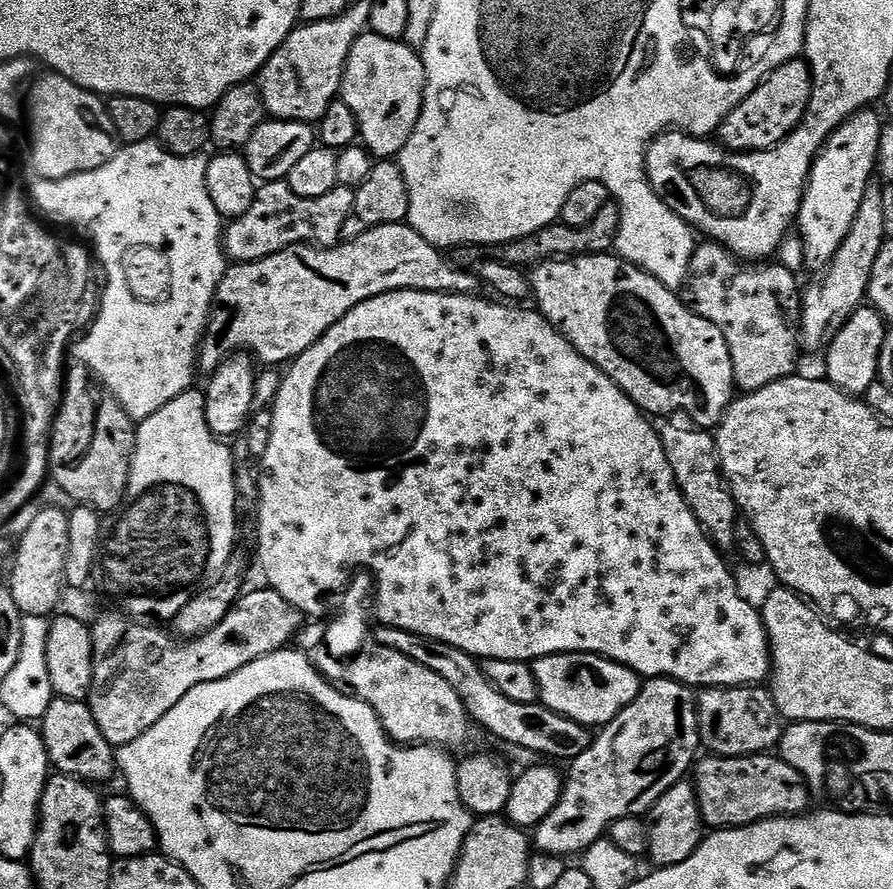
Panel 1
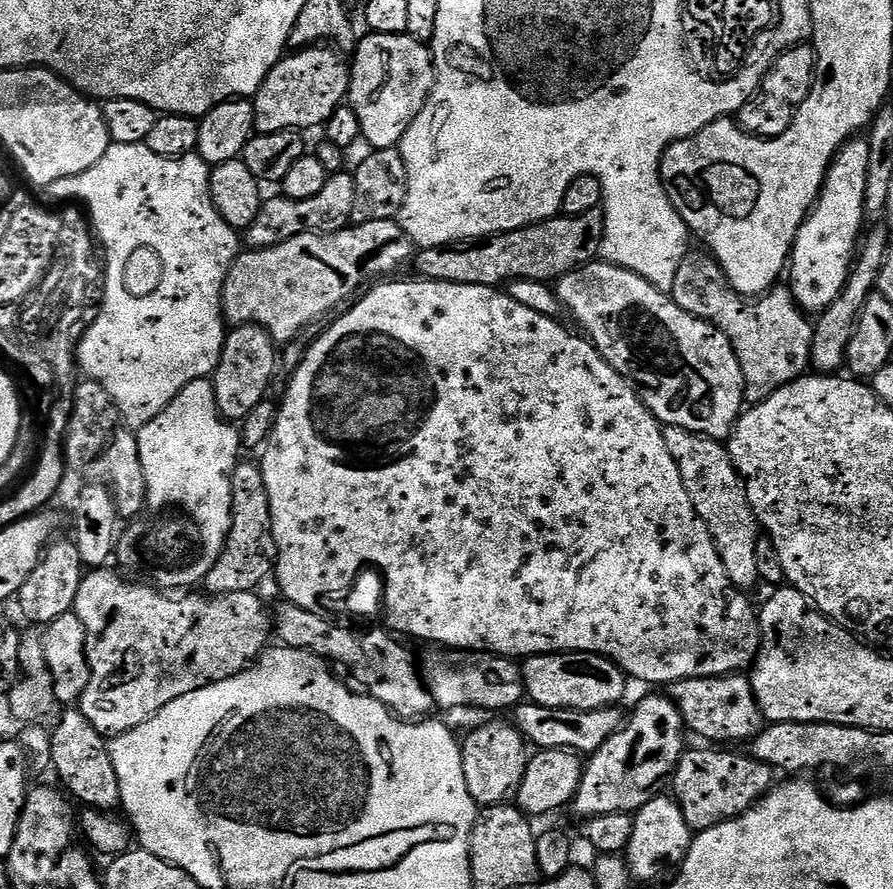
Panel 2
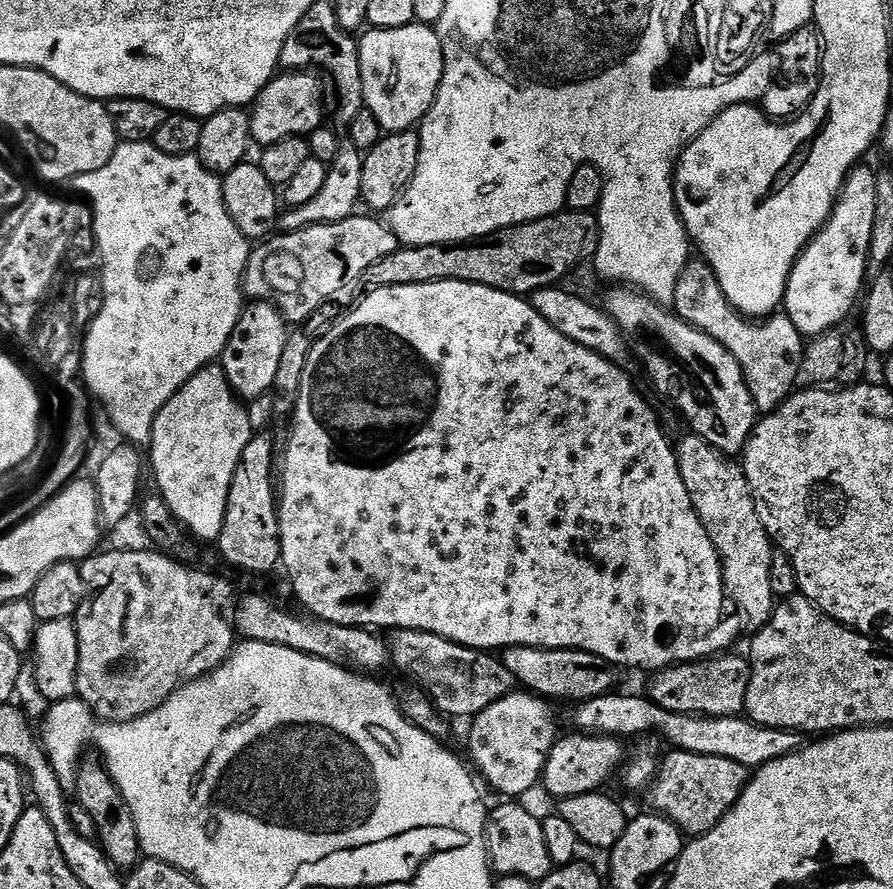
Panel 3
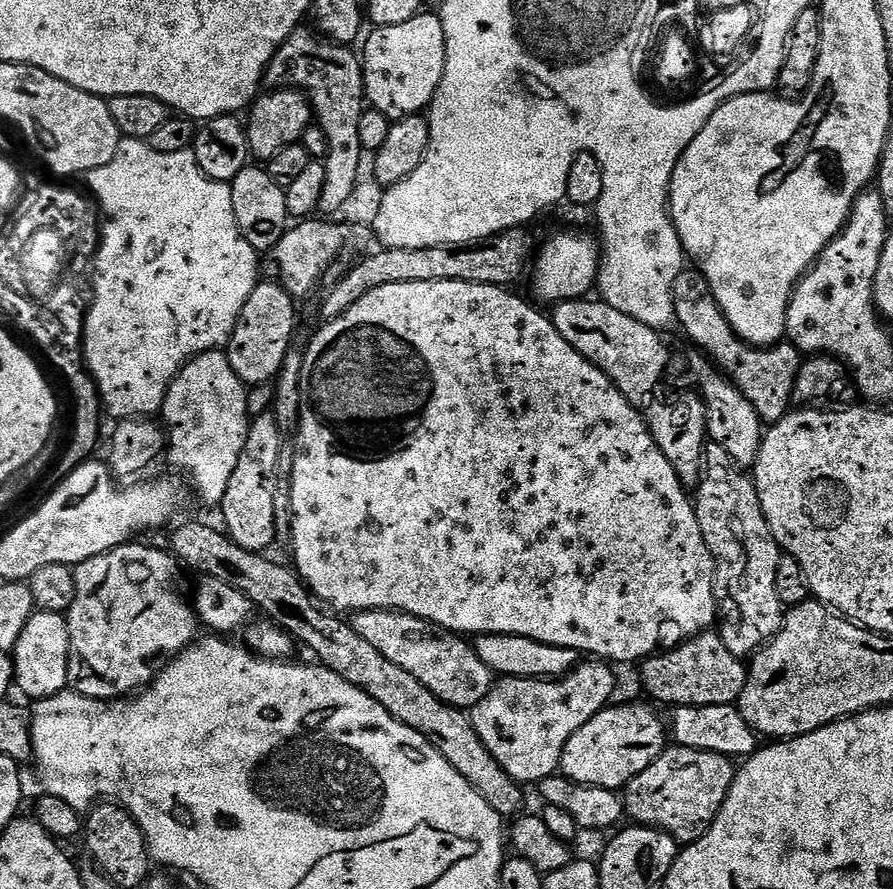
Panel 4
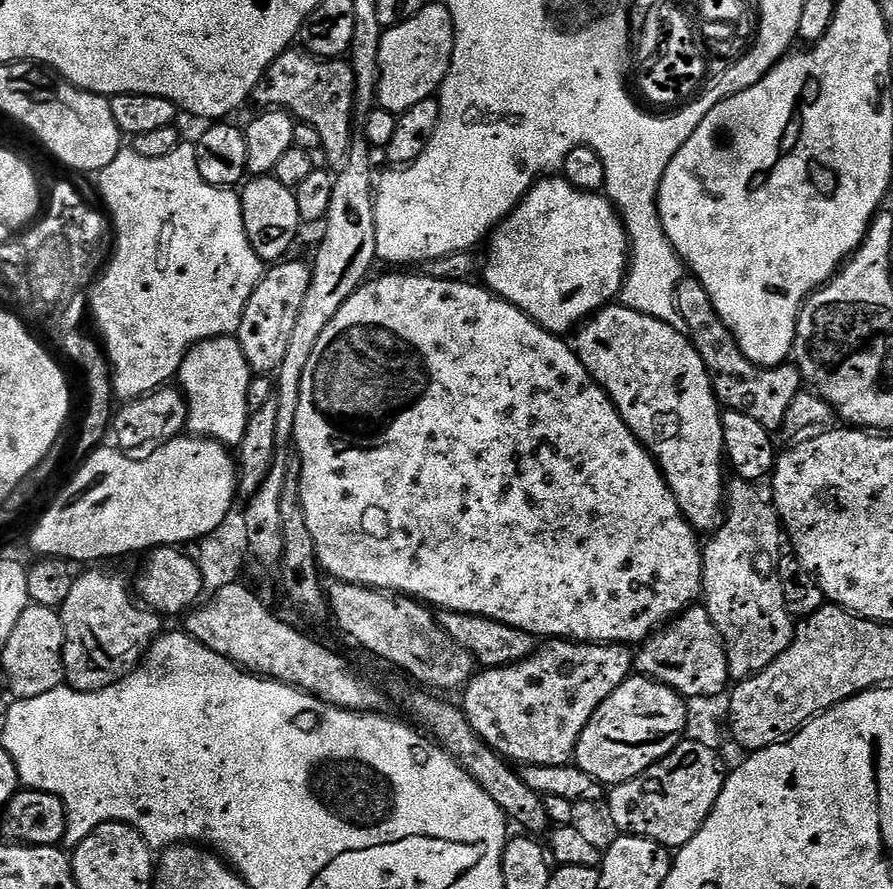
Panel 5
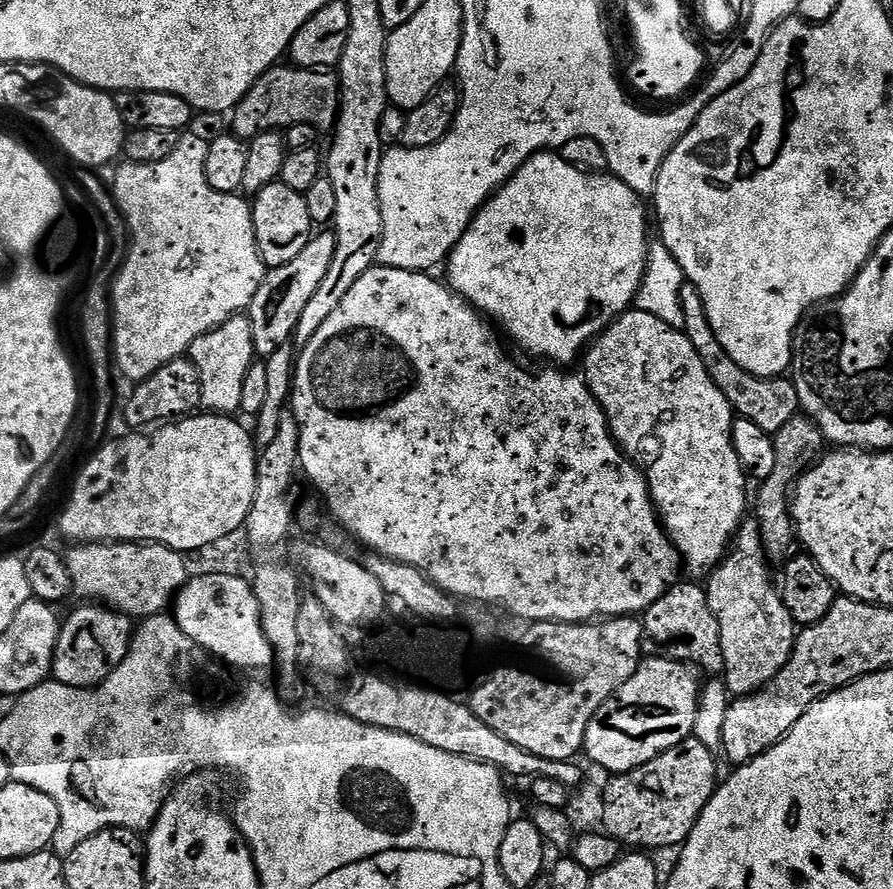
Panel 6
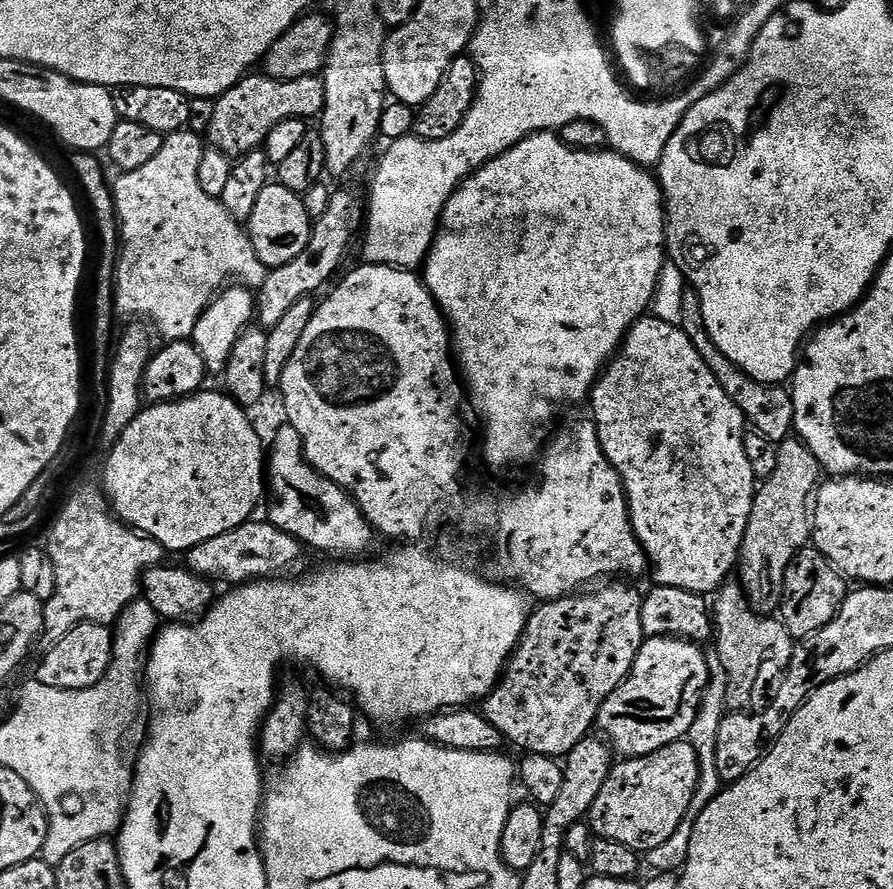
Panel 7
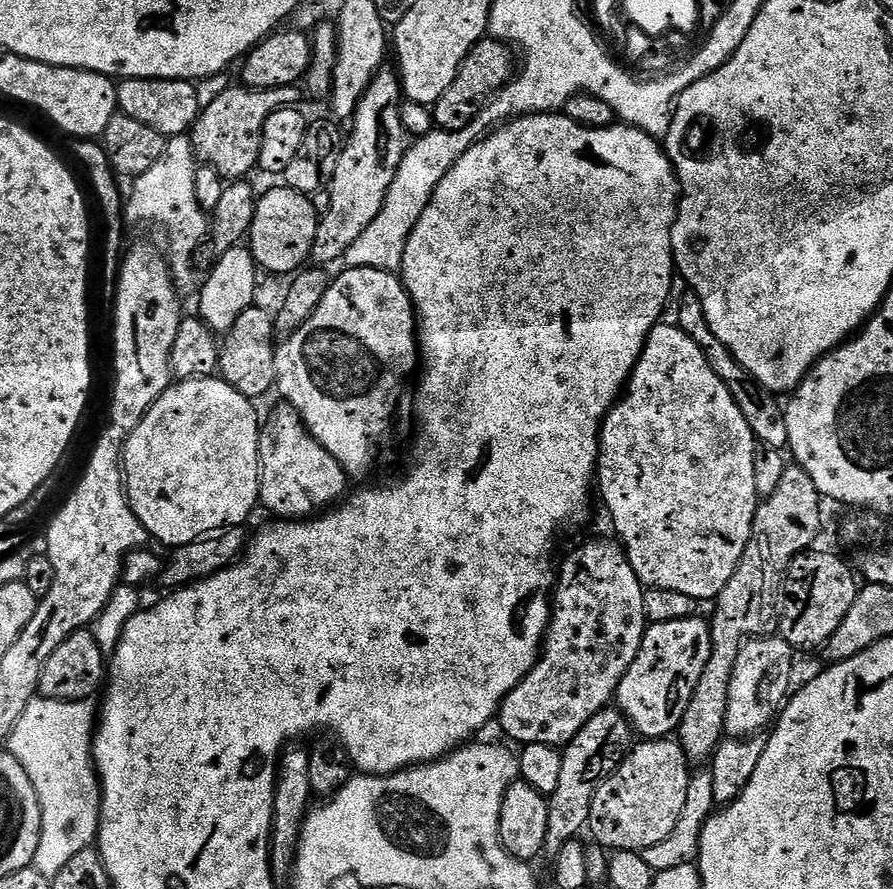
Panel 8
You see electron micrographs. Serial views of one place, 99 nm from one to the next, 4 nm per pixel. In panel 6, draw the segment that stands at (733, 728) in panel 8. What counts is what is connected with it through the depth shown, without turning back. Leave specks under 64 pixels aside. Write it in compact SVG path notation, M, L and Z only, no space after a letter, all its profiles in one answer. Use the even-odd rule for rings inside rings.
M745 519L732 538L724 559L707 573L706 591L710 610L714 610L714 618L718 618L718 626L722 630L722 658L724 670L722 679L733 697L751 696L772 683L773 678L786 666L792 656L792 647L796 645L798 625L793 620L790 610L786 610L783 595L772 585L772 576L768 573L768 556L760 529L755 519Z

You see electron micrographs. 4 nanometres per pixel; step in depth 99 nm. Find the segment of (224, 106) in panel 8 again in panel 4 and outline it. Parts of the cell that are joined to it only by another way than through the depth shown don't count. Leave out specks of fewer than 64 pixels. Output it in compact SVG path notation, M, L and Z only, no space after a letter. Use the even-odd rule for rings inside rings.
M301 26L284 41L268 64L262 81L263 87L268 90L277 88L294 88L307 95L312 103L315 123L326 130L326 138L330 138L330 190L324 191L321 196L319 211L340 212L352 200L356 192L356 183L360 180L360 163L366 159L362 141L358 138L358 122L362 122L362 114L366 107L364 95L364 70L359 55L352 53L351 47L343 44L333 44L331 40L317 34L311 27Z

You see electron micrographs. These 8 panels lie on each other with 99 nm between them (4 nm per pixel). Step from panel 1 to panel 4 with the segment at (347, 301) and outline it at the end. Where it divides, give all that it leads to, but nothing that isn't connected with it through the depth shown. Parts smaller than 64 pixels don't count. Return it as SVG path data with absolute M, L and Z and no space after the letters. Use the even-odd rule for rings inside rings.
M317 218L305 219L295 226L289 227L288 233L282 238L282 242L278 242L278 246L272 249L270 253L270 259L276 263L276 272L280 275L277 276L278 283L280 283L293 298L308 296L319 286L320 279L331 270L332 263L343 254L344 247L347 246L348 239L352 236L351 230L344 224L327 224L324 220L316 219Z

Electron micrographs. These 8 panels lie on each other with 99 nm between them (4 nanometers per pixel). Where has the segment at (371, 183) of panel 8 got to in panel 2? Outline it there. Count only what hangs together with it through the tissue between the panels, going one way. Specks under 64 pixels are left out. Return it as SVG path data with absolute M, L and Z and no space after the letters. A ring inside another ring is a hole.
M257 324L233 327L225 335L224 349L210 379L216 394L216 409L229 422L242 422L269 395L272 375L278 372L278 345L266 329Z

